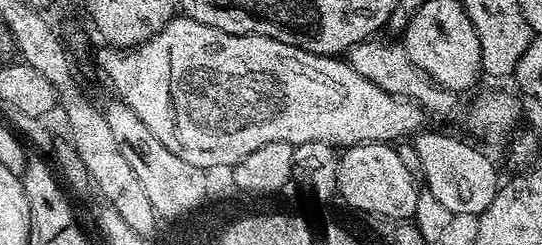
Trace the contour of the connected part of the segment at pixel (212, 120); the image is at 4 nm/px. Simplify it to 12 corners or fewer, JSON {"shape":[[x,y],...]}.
{"shape":[[185,16],[102,48],[115,95],[204,171],[273,142],[419,133],[341,57]]}

